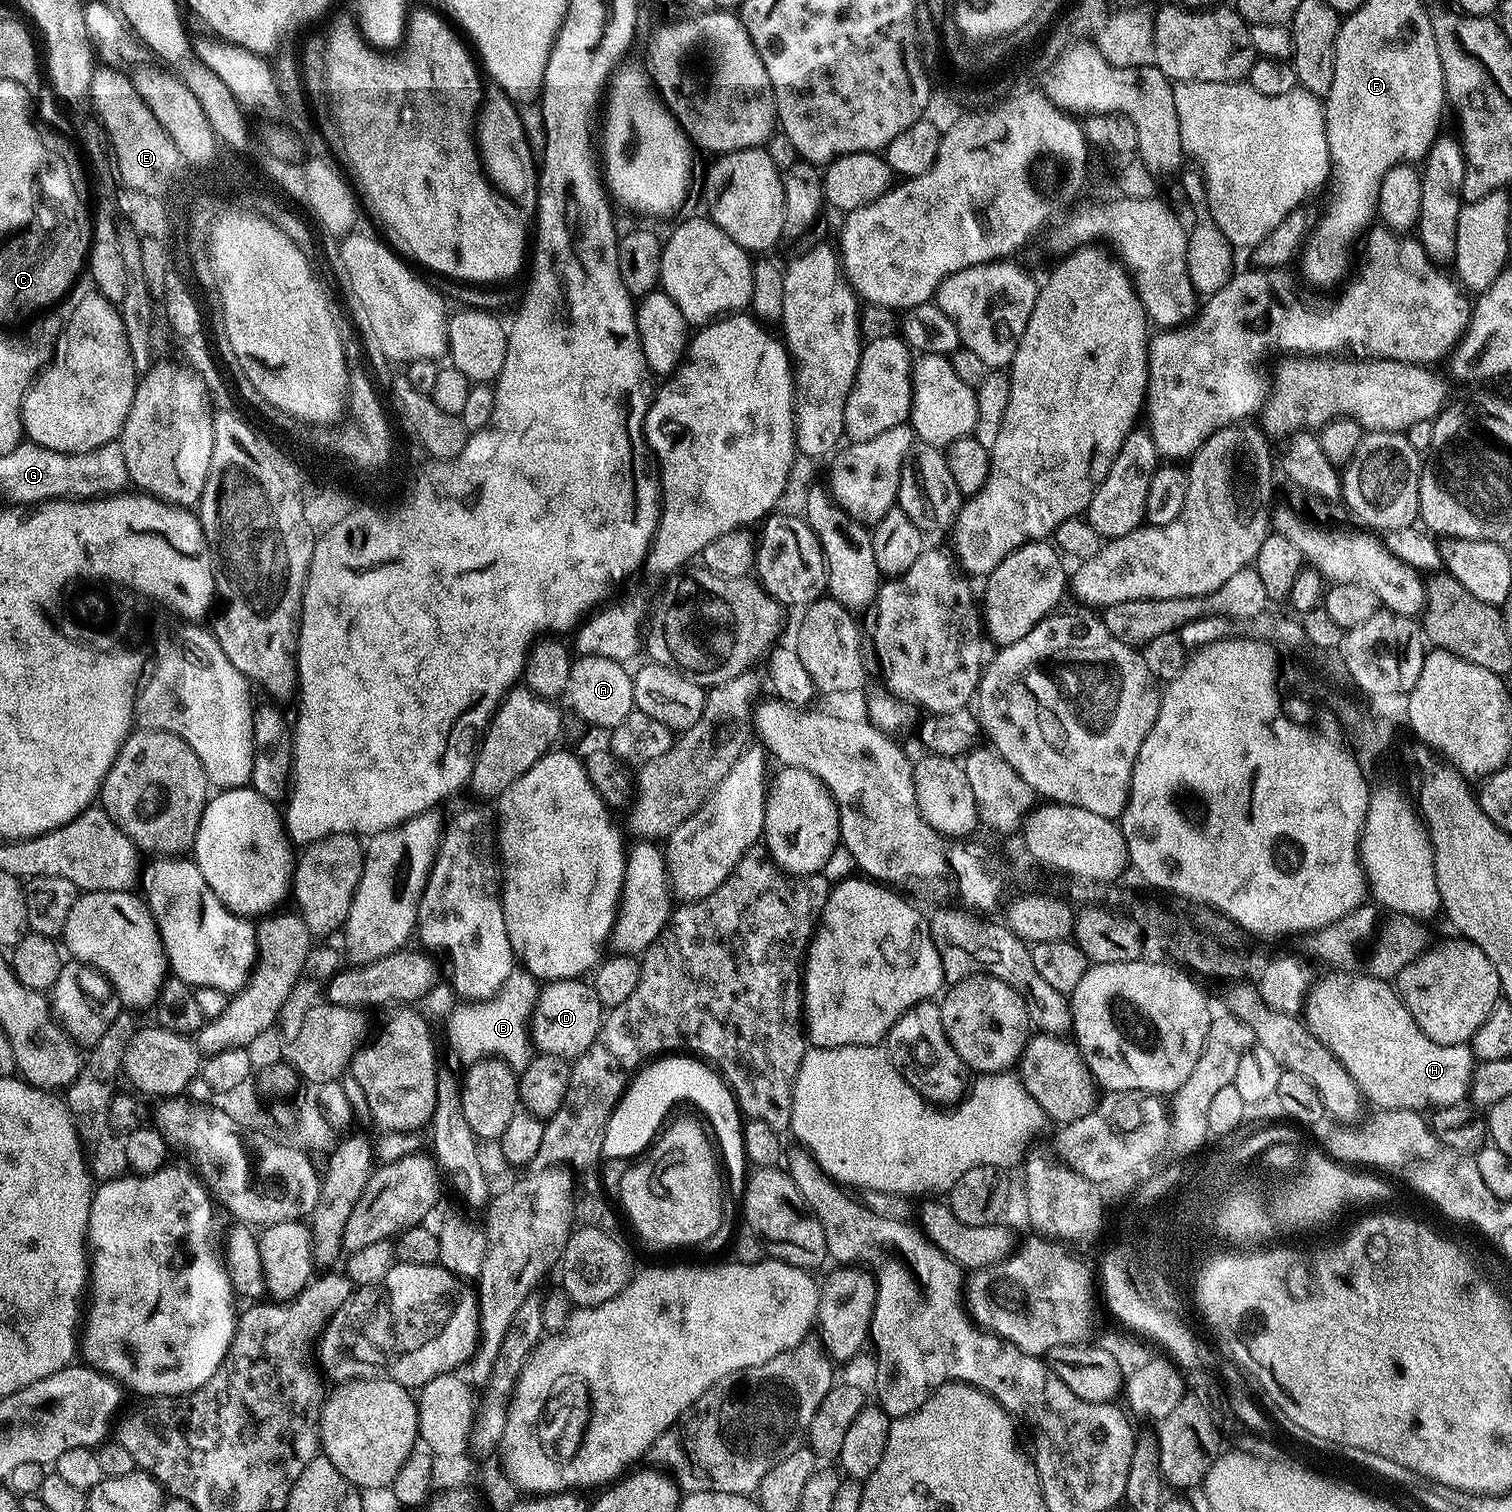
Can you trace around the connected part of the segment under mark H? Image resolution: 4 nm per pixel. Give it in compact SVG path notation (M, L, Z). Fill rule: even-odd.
M1331 975L1311 989L1306 1023L1342 1062L1367 1103L1377 1104L1380 1110L1435 1110L1461 1103L1469 1095L1474 1053L1468 1044L1446 1046L1426 1038L1391 983L1374 977Z

